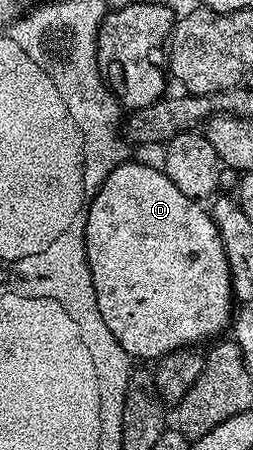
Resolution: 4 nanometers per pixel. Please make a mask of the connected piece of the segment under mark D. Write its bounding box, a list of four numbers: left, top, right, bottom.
[85,161,235,360]

